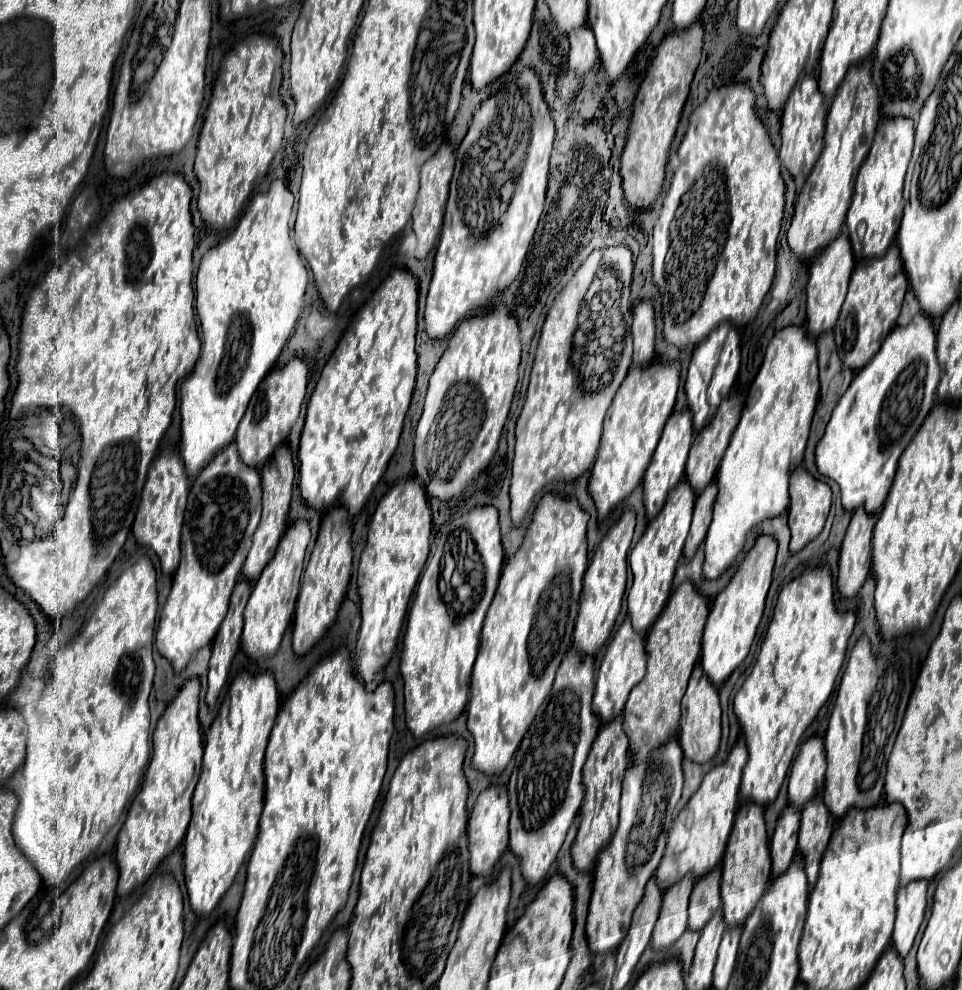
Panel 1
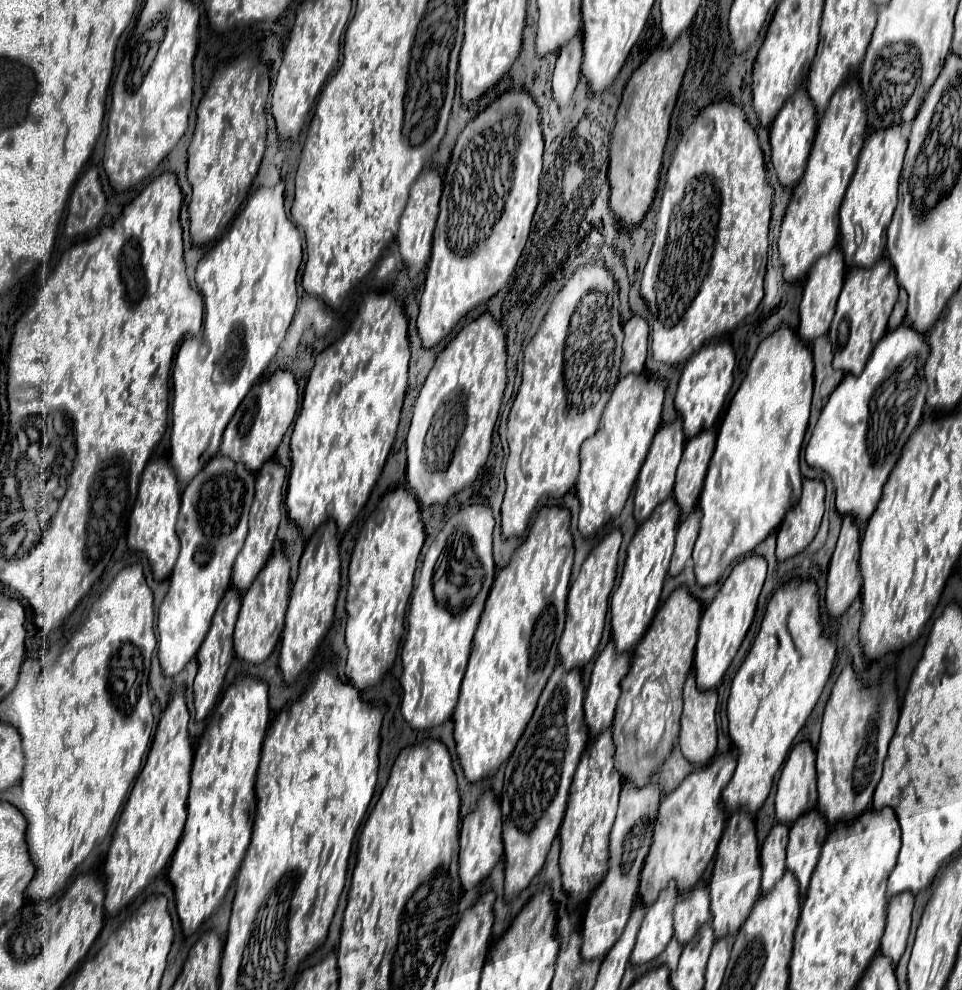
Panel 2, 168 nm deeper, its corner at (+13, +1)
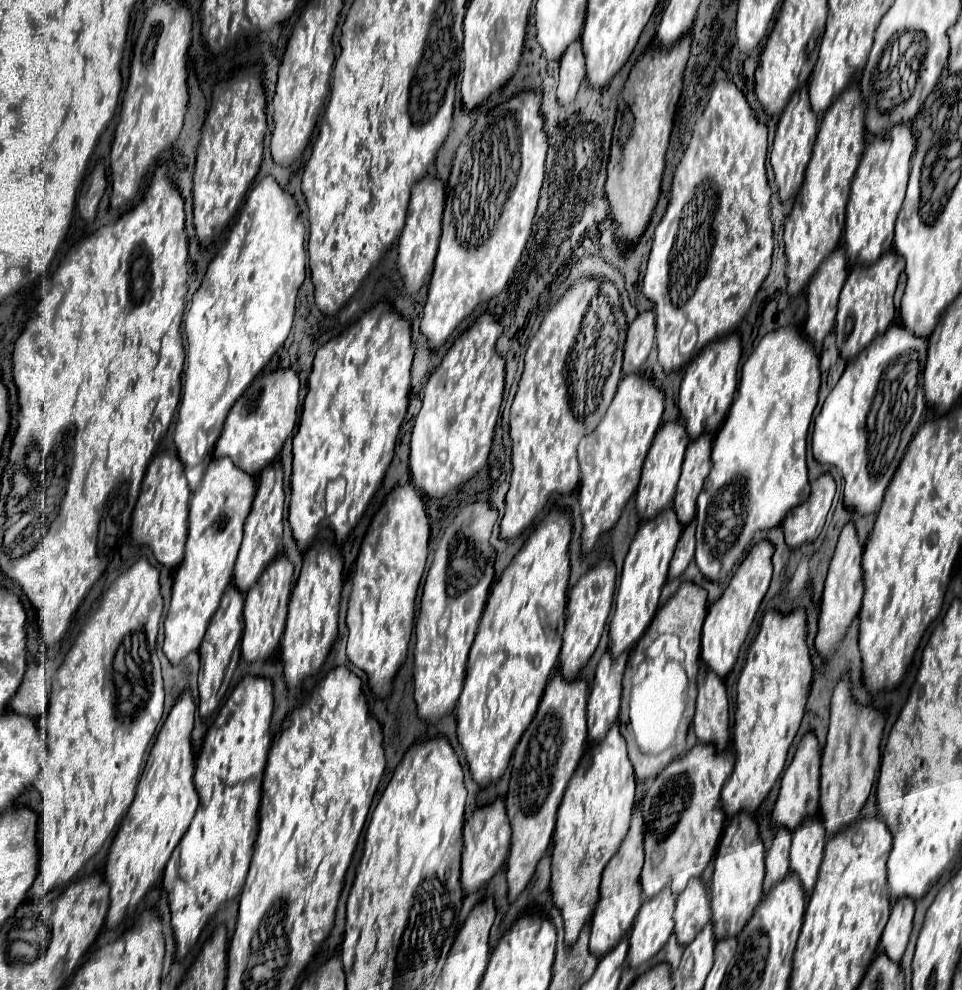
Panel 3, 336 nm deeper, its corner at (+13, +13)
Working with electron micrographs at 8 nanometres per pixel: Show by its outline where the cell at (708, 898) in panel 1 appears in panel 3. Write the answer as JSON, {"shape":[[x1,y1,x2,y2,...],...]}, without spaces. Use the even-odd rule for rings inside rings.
{"shape":[[701,879,687,883,683,893,677,897,675,909,675,935,681,945,687,945,711,919,709,891]]}

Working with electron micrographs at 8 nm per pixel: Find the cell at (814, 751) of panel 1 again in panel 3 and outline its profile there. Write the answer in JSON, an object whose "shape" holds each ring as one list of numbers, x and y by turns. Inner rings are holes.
{"shape":[[813,733,803,735,801,743,797,745,797,751,793,755,791,765,785,769,781,777,781,789,777,803,773,807,773,821,785,829,795,829,801,819,807,815,807,801,815,789,819,789,819,761,821,761,821,747,817,743,817,737]]}

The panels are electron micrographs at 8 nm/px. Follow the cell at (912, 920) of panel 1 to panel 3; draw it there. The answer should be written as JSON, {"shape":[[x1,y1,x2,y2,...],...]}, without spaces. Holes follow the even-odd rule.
{"shape":[[909,897,897,899,895,905,891,907,891,917,881,937,881,947,885,949,891,961,899,963,905,953,905,947,911,935,911,925,913,925,913,911,915,911,915,905,913,905,913,899]]}

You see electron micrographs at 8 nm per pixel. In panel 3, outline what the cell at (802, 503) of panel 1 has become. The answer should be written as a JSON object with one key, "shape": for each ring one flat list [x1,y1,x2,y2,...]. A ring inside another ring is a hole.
{"shape":[[829,473,817,477,811,483,809,499,791,509,781,523,787,547,793,549,817,539,817,535,825,525,825,517,829,513,833,495,835,495,835,481]]}

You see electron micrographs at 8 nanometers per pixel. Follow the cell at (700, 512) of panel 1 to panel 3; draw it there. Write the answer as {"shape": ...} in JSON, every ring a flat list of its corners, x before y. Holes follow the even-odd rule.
{"shape":[[695,521,685,525,681,533,681,539,677,543,677,549,675,549,671,567,669,567,669,579,675,579,685,571,685,567,693,559,693,553,695,553]]}

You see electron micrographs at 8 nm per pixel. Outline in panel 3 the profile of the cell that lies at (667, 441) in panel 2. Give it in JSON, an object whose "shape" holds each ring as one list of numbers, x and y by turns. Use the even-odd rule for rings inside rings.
{"shape":[[681,421,665,423,665,425,657,431,657,435,655,435,655,439,653,439,653,445,651,445,651,449,649,449,649,453,647,453,645,465,643,465,641,483,639,483,637,493,635,493,635,507,637,507,637,513,639,513,639,517,641,517,643,521,647,521,649,517,655,517,661,509,665,509,665,507,671,505,687,443,689,443,689,435,687,435,685,425,683,425]]}

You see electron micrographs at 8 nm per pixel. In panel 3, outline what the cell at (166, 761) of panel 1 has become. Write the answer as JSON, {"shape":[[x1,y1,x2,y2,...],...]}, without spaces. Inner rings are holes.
{"shape":[[185,689,181,697,175,701,173,709,169,711,147,759,143,775,137,785,135,799,125,813,121,825,115,832,107,865,105,877,111,887,109,893,109,913,107,913,107,927,115,929,127,913,127,907,143,897,143,893,163,875,163,869,171,857,171,851,177,847,181,837,185,835,191,819,197,811,199,797,193,787,193,745,191,745,191,731,193,731,193,715,195,703],[147,871,147,875,143,875],[135,895,135,901,131,901]]}

